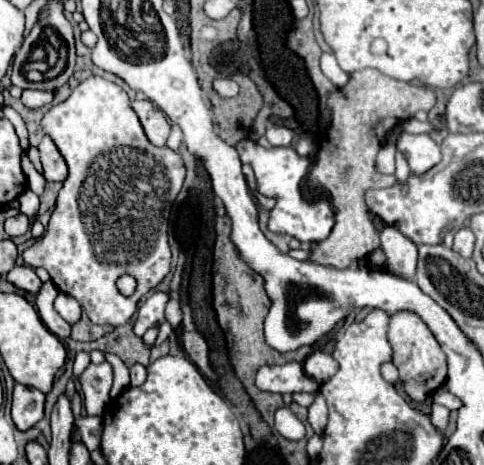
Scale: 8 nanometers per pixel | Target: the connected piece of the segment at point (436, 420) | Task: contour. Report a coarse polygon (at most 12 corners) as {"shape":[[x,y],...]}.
{"shape":[[432,405],[430,421],[436,431],[448,425],[448,409]]}

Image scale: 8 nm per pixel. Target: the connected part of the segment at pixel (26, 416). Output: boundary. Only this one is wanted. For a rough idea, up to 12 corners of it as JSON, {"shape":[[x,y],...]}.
{"shape":[[16,383],[12,419],[20,431],[44,417],[46,395]]}

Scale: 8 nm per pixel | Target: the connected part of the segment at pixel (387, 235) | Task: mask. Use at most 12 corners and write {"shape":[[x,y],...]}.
{"shape":[[394,227],[380,231],[384,269],[412,281],[416,245]]}

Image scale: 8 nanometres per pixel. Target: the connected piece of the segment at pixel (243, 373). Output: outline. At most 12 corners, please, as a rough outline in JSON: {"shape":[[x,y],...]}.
{"shape":[[216,217],[214,309],[230,361],[262,419],[274,427],[282,395],[260,391],[256,371],[304,361],[264,341],[264,279]]}

